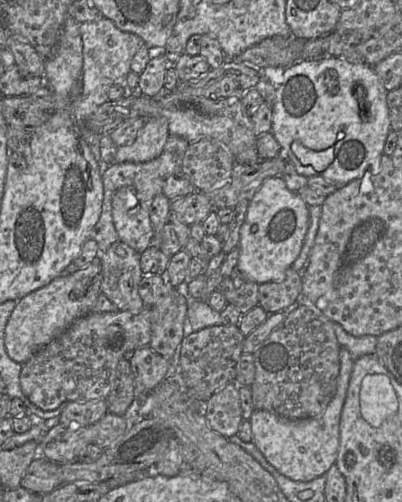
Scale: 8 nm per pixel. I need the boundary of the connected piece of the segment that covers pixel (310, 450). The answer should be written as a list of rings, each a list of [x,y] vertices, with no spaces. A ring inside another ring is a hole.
[[[341,347],[339,352],[340,372],[337,390],[325,410],[316,417],[289,419],[268,410],[257,410],[251,414],[252,441],[269,464],[279,473],[293,481],[309,482],[323,474],[335,464],[339,447],[339,426],[354,359],[350,351]]]

